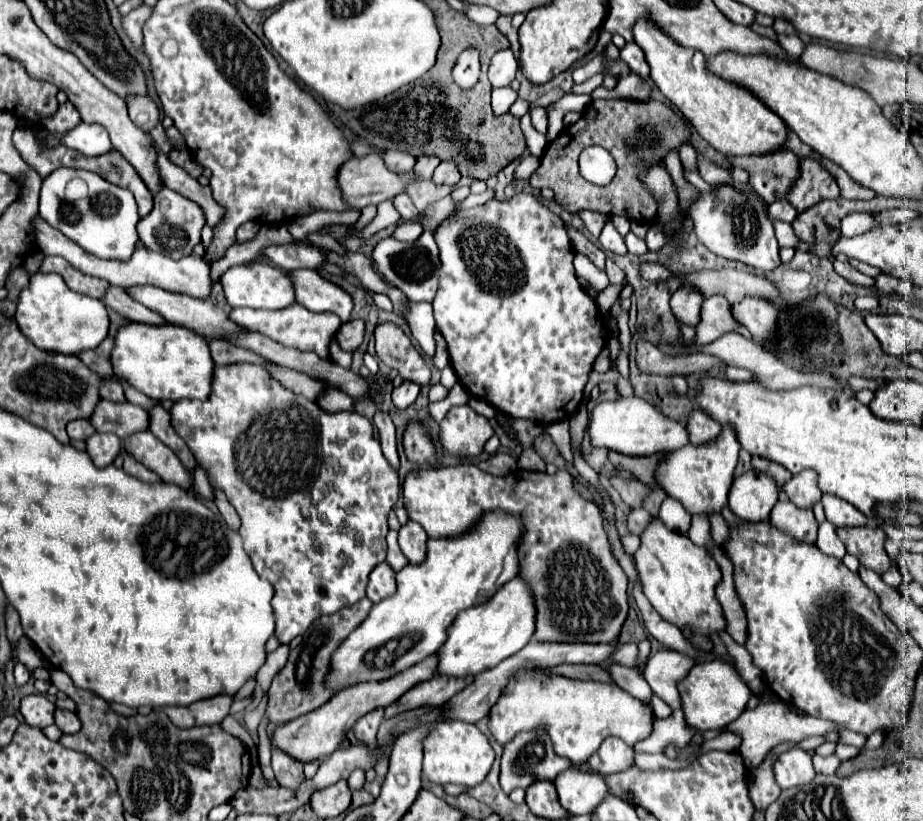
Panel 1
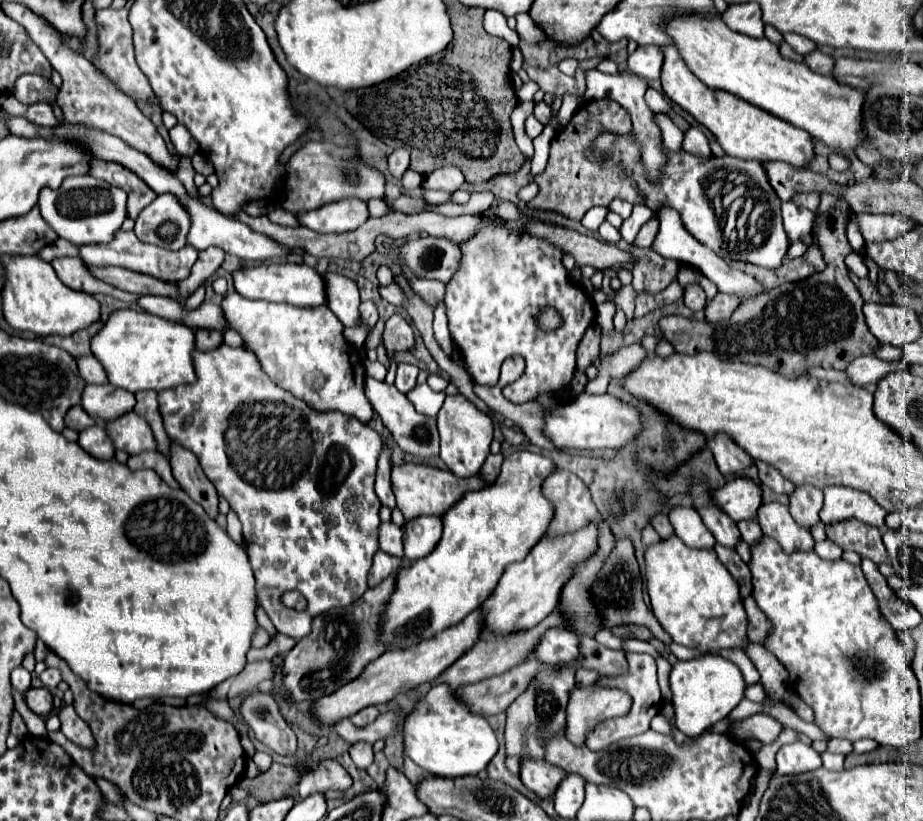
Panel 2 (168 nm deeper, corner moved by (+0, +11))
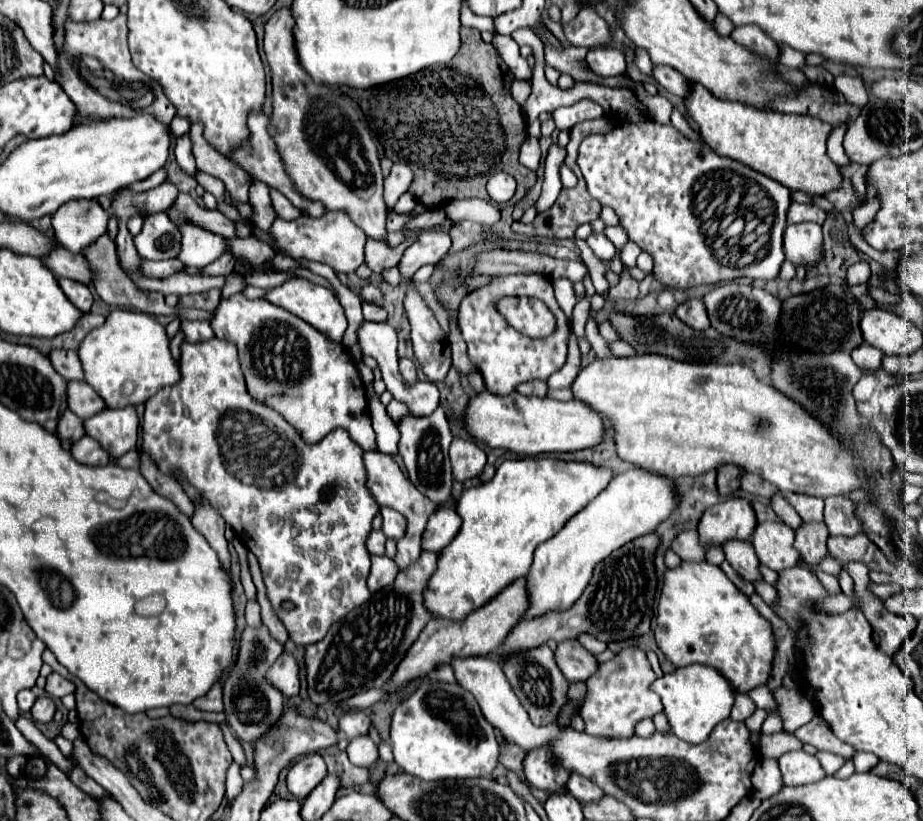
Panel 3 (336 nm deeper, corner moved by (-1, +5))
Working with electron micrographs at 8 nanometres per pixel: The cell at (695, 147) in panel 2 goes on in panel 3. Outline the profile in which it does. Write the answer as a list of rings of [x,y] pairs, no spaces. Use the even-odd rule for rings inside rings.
[[[637,84],[637,98],[639,98],[639,102],[641,104],[645,104],[645,108],[649,110],[649,114],[651,114],[651,118],[655,120],[655,122],[661,122],[661,124],[669,124],[671,120],[669,120],[669,116],[671,116],[671,102],[665,98],[665,96],[661,96],[661,94],[657,94],[657,96],[649,96],[645,90],[643,90],[643,86],[641,84]]]

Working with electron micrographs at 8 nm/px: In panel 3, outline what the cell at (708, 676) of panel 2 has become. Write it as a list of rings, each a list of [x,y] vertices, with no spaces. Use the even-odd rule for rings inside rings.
[[[693,664],[687,668],[677,668],[673,674],[665,674],[653,682],[653,692],[657,692],[663,700],[663,712],[669,718],[671,732],[691,744],[705,742],[713,728],[727,720],[735,702],[735,692],[731,682],[711,666]]]

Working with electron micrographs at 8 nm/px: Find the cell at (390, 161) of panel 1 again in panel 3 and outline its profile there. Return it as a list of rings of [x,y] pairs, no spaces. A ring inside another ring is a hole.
[[[393,164],[389,178],[385,180],[385,202],[389,208],[395,206],[397,198],[409,190],[409,184],[413,182],[413,170],[405,164]]]

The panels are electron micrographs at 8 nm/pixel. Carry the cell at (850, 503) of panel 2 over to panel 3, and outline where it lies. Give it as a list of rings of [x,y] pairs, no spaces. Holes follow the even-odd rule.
[[[845,496],[825,498],[825,524],[831,536],[855,536],[861,532],[861,520],[857,518],[857,502]]]

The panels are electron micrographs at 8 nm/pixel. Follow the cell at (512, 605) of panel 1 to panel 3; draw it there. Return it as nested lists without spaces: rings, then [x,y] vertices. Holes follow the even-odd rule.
[[[639,468],[613,476],[613,482],[609,482],[609,486],[599,492],[593,502],[589,502],[589,506],[579,510],[563,526],[563,530],[557,532],[557,536],[537,546],[531,570],[525,576],[529,608],[525,610],[521,620],[567,610],[585,590],[595,566],[603,558],[607,558],[613,550],[621,548],[625,542],[653,532],[657,524],[675,510],[675,506],[675,492],[669,478],[665,476],[651,474]]]

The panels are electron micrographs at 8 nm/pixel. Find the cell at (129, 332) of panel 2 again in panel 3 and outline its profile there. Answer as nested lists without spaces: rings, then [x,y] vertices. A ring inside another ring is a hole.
[[[113,310],[101,328],[85,336],[77,354],[85,370],[85,382],[97,390],[107,408],[145,404],[155,392],[181,380],[179,362],[171,356],[165,326],[143,312]]]

